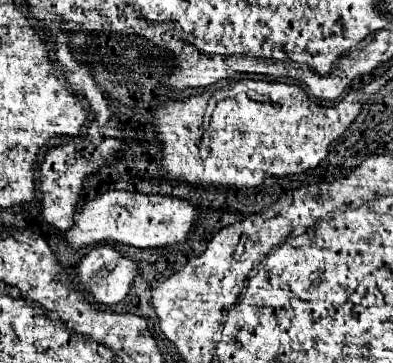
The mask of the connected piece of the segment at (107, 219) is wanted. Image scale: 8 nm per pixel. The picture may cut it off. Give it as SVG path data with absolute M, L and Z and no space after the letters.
M105 191L87 201L75 215L69 231L63 233L71 249L83 249L97 241L127 243L133 247L165 247L185 241L195 225L195 209L187 199L169 195L143 195L131 191Z

